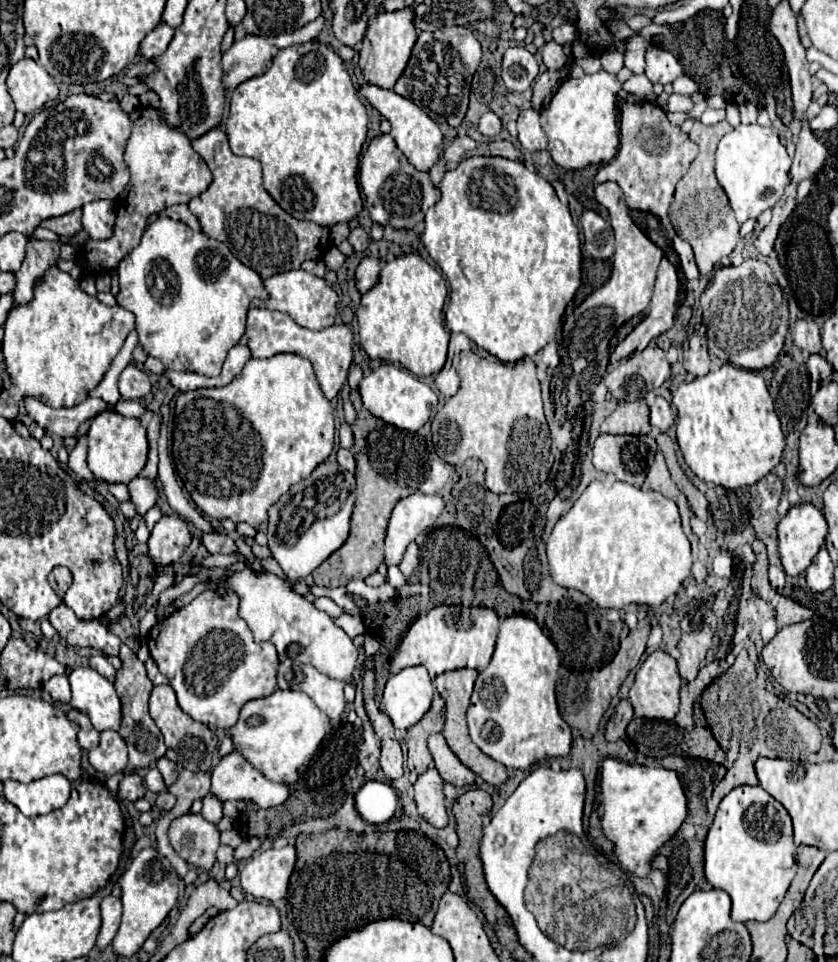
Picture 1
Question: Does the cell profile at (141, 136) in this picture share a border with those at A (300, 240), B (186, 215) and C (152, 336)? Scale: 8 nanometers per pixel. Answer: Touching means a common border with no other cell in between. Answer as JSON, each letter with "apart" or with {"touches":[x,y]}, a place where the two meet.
{"A":{"touches":[207,166]},"B":{"touches":[174,205]},"C":{"touches":[132,250]}}

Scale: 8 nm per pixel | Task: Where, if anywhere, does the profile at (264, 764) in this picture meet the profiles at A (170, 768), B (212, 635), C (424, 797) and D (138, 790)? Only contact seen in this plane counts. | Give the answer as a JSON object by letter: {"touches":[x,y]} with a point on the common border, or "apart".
{"A":"apart","B":{"touches":[246,703]},"C":"apart","D":"apart"}

